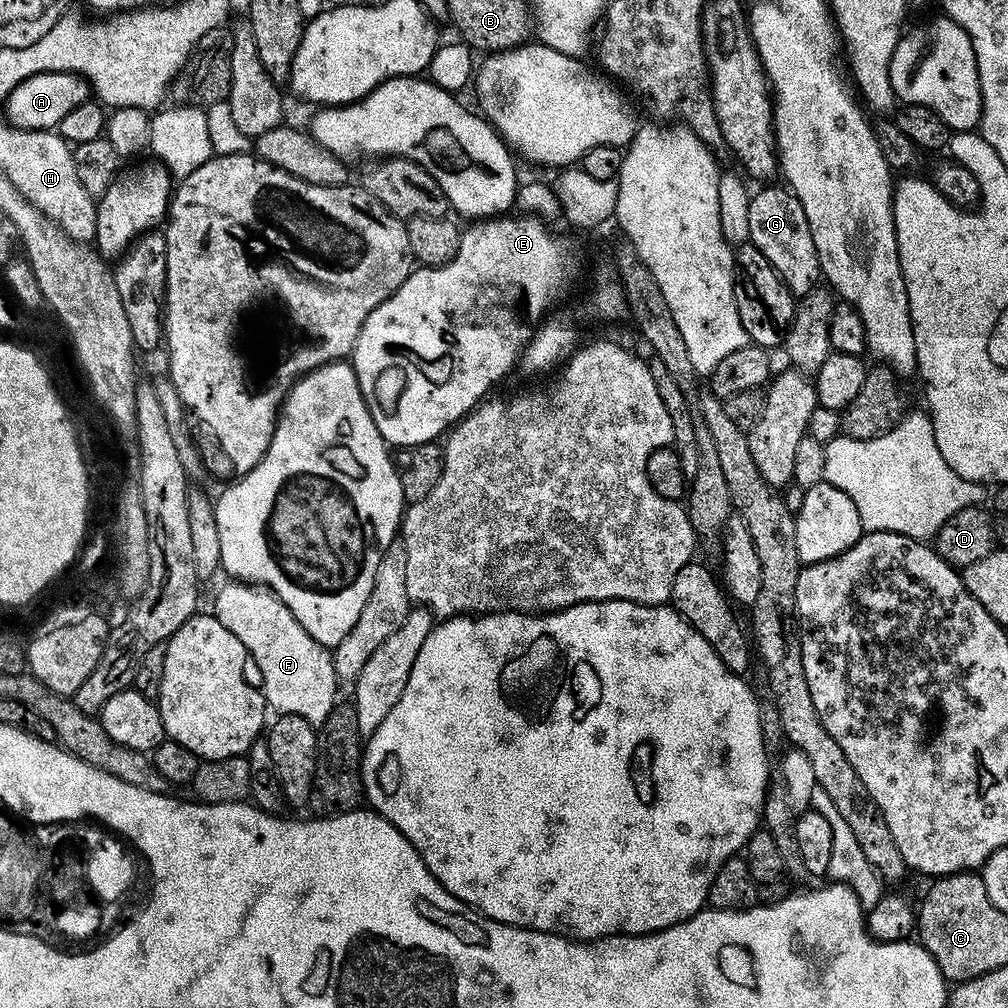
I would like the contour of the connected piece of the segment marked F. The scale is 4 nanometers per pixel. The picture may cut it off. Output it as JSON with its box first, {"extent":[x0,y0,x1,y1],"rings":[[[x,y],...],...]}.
{"extent":[214,582,338,726],"rings":[[[228,582],[216,596],[214,614],[249,654],[251,663],[260,671],[259,687],[273,713],[306,718],[313,726],[326,722],[330,710],[338,703],[336,671],[332,652],[310,638],[304,627],[290,614],[269,588],[247,582]]]}

